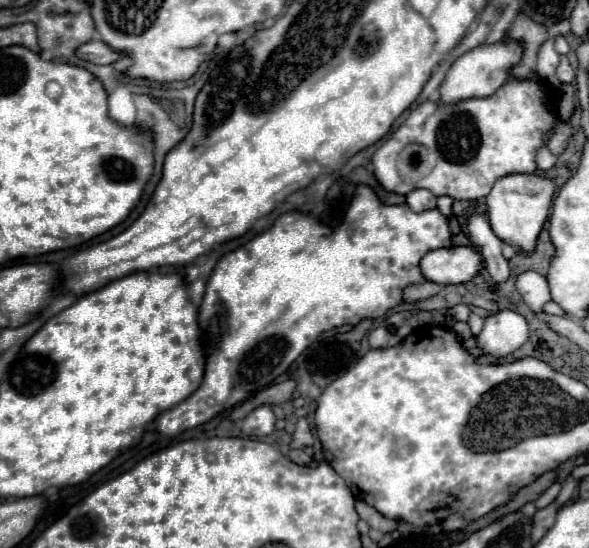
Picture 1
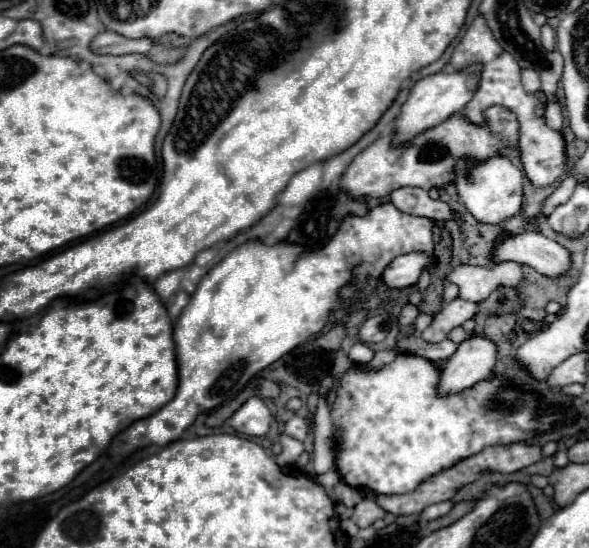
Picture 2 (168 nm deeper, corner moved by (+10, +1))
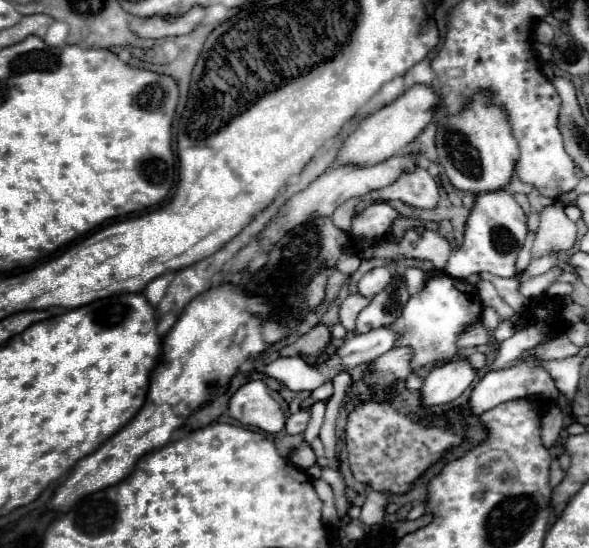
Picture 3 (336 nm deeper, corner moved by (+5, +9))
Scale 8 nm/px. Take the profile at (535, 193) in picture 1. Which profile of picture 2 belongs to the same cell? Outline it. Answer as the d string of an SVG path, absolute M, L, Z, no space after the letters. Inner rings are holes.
M504 155L488 157L486 161L472 161L460 157L454 165L454 187L462 205L482 223L498 225L502 219L520 213L524 199L524 171L510 163Z

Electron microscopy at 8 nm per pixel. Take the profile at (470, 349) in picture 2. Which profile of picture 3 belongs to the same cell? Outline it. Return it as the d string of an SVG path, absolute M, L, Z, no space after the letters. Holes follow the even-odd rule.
M455 357L437 363L423 381L421 401L425 407L437 407L455 401L475 379L479 371L471 365L469 357Z

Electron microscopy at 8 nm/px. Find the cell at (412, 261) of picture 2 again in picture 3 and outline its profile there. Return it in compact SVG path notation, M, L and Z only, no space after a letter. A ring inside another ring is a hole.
M383 265L383 267L377 267L373 271L369 271L367 275L363 275L363 279L357 283L357 291L365 297L373 297L377 295L379 291L383 291L395 277L395 265Z

